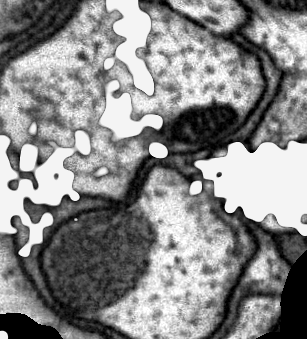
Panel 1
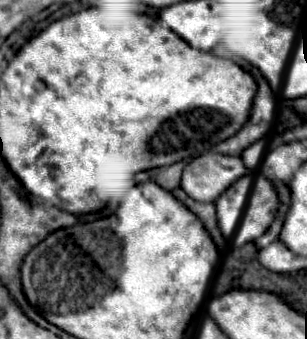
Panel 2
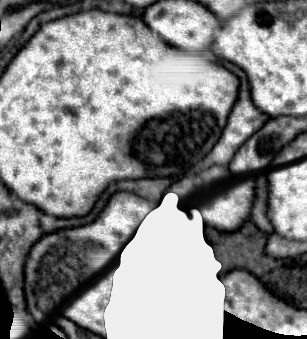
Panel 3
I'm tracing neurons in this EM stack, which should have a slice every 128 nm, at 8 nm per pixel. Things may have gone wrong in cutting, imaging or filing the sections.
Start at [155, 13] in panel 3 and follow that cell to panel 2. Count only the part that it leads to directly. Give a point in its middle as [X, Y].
[203, 23]

